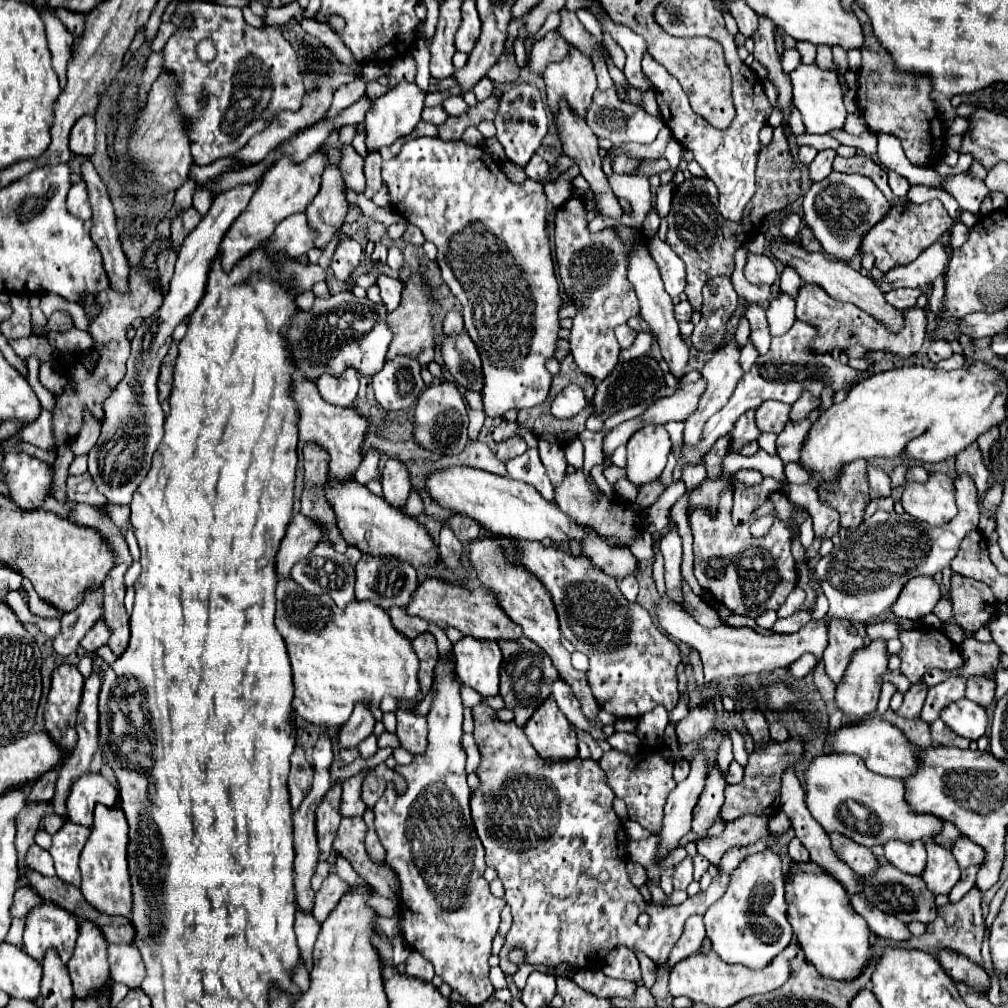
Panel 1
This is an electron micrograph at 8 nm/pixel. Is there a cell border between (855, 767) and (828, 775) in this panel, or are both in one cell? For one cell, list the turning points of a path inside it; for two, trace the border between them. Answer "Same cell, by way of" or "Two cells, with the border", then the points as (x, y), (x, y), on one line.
Same cell, by way of (842, 768)

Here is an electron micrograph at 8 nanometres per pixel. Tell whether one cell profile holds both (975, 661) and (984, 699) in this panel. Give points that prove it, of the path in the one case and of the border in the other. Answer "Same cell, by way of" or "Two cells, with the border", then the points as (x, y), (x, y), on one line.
Two cells, with the border (966, 679), (969, 678), (969, 676), (974, 675), (987, 675), (988, 677), (993, 678)

